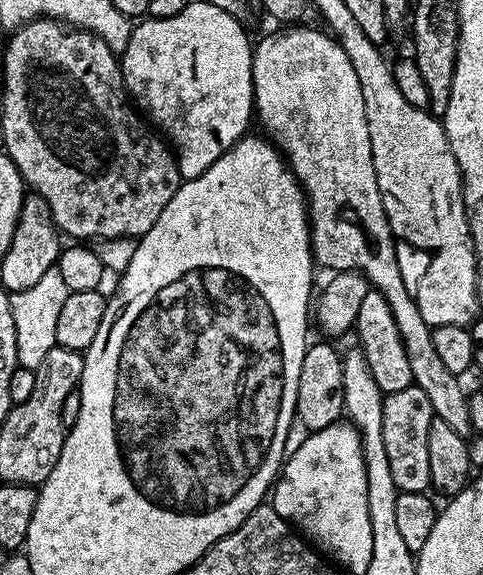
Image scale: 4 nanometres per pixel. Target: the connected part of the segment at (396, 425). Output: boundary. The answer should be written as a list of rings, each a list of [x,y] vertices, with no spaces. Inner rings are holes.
[[[416,384],[404,387],[404,391],[392,391],[382,399],[384,411],[384,447],[388,451],[388,468],[399,493],[425,493],[430,489],[432,475],[428,460],[428,427],[434,422],[432,402]]]

